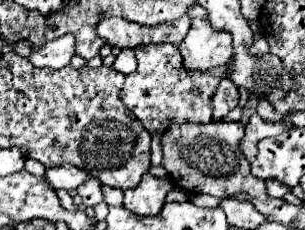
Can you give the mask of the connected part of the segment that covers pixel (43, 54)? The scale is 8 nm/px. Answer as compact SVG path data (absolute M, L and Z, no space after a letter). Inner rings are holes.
M73 34L59 36L47 44L43 44L39 50L29 54L29 60L35 68L63 68L69 64L69 60L75 54L75 40Z

